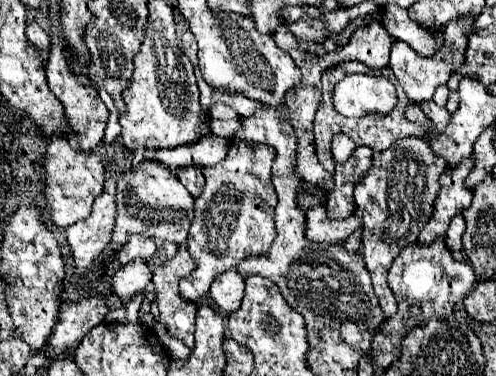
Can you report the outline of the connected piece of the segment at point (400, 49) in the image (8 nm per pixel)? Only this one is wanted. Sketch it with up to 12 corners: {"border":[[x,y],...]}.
{"border":[[475,18],[445,24],[435,56],[397,40],[389,66],[409,100],[431,100],[465,62]]}

